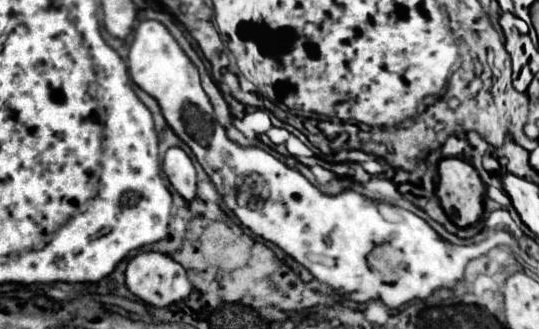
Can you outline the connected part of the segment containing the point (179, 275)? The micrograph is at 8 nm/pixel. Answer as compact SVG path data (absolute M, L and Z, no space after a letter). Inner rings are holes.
M138 253L136 257L130 259L128 267L126 267L126 287L144 303L154 305L154 307L166 307L170 303L182 301L190 295L192 285L186 277L186 271L180 263L176 263L174 259L170 259L164 253Z

